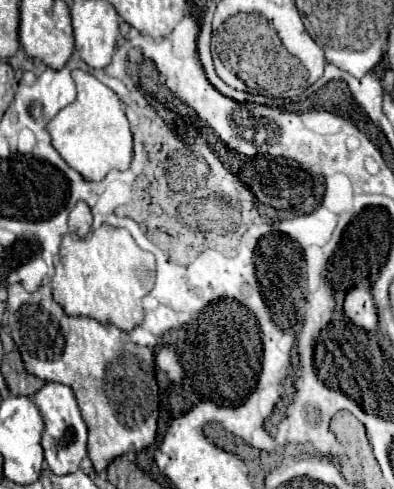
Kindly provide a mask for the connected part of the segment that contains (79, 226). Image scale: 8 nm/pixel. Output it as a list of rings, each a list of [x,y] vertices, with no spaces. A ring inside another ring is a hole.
[[[78,203],[74,207],[74,211],[70,213],[68,225],[70,225],[70,233],[76,233],[78,237],[86,237],[90,233],[90,229],[92,229],[90,207],[86,203]]]

